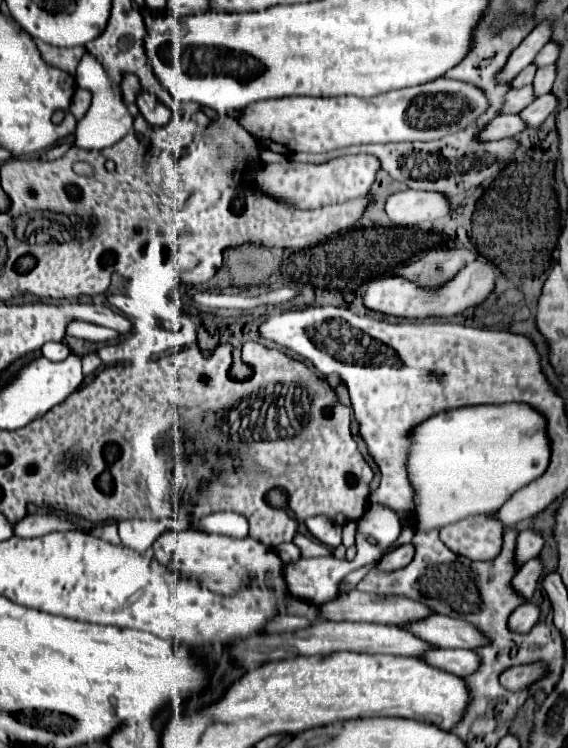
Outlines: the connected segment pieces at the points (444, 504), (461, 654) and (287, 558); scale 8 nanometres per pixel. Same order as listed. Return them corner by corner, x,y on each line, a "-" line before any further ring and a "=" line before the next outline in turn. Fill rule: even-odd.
504,403
504,405
472,405
472,407
460,407
460,409
452,409
446,413
440,413
428,421
424,421
422,425
418,425
412,431
412,447
410,447
410,461
408,461
408,473
412,479
412,487
416,491
416,509
414,509
414,521
416,521
416,529
436,529
436,527
444,527
448,523
460,521
468,515
476,515
476,513
488,513
488,511
496,511
500,509
506,499
518,491
520,487
524,487
526,483
530,483
532,479
538,479
546,467
550,463
550,435
548,435
548,421
544,419
544,415
540,415
532,405
526,403
=
436,649
436,651
428,651
422,659
434,667
440,667
460,677
468,677
476,673
482,663
478,653
466,649
=
282,543
282,545
278,545
276,547
276,553
280,555
280,559
284,563
294,563
294,561
298,561
302,557
300,555
300,549
294,543

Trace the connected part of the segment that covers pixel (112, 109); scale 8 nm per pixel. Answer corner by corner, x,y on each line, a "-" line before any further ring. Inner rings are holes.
84,53
84,57
78,63
76,69
76,83
78,87
84,87
92,93
92,105
88,109
88,113
78,121
76,127
76,141
74,145
80,149
90,149
90,151
100,151
102,147
110,147
112,143
118,143
124,135
128,135
132,131
132,115
126,107
126,101
122,99
122,95
116,91
116,85
112,81
112,77
108,75
106,67
96,61
96,57
92,53

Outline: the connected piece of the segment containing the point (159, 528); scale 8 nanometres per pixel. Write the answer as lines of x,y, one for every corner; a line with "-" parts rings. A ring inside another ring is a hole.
126,519
118,523
120,539
126,547
144,553
158,535
166,531
166,519

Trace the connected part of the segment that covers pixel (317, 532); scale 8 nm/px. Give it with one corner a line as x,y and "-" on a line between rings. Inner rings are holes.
316,515
316,517
310,517
304,521
308,531
318,539
322,541
324,545
328,547
338,547
342,543
342,527
336,525
334,521
330,521
328,517
324,515

